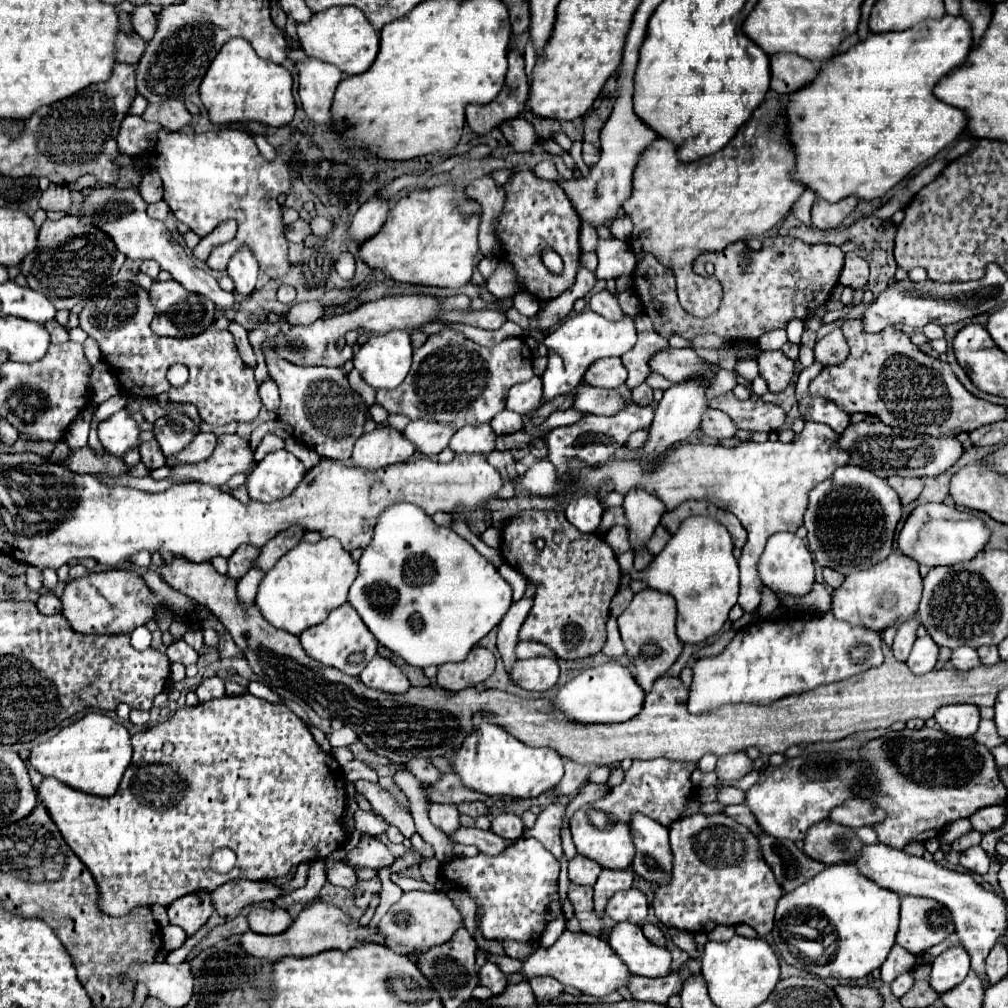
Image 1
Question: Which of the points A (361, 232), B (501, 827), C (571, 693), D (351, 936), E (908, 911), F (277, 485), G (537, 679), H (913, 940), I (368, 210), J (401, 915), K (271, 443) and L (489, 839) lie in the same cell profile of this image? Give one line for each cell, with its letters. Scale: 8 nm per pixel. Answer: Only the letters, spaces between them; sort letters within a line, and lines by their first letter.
A I
B
C
D
E H
F
G
J
K
L

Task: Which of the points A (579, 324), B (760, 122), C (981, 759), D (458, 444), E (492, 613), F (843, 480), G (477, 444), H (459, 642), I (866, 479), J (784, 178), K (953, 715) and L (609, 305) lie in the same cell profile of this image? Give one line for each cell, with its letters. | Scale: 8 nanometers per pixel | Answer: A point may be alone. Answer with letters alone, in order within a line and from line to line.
A
B J
C
D G
E H
F I
K
L

